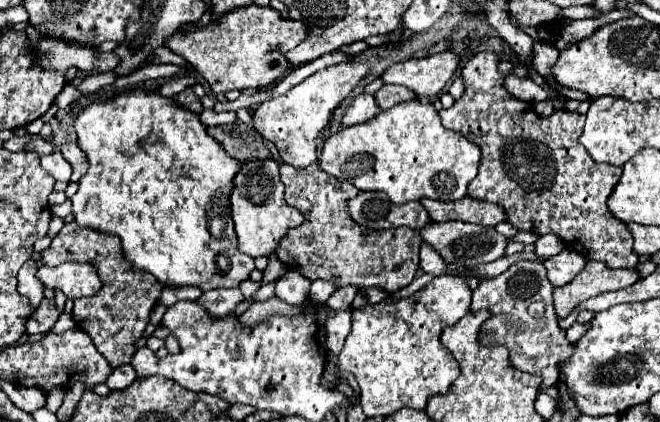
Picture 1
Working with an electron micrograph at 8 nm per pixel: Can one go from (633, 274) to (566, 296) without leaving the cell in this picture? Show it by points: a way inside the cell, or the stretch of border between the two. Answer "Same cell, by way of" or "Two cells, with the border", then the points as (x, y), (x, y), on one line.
Same cell, by way of (626, 274), (573, 300)

